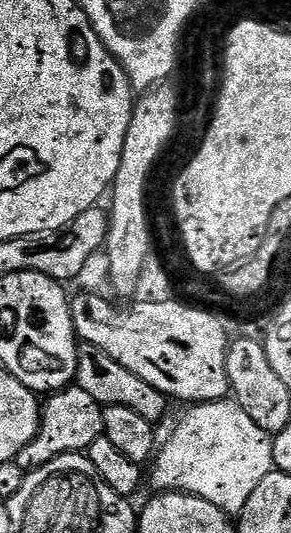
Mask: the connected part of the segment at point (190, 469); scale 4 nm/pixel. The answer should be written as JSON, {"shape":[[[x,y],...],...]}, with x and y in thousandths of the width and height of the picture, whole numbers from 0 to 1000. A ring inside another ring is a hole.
{"shape":[[[801,747],[680,756],[646,769],[567,837],[543,842],[512,908],[543,925],[663,927],[814,968],[883,910],[942,880],[935,816],[887,801]]]}

